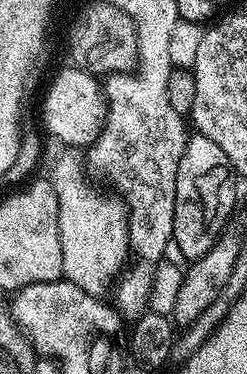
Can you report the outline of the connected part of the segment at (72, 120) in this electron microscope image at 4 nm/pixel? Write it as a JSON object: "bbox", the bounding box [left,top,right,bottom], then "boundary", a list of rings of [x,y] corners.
{"bbox":[41,64,107,148],"boundary":[[[72,64],[66,67],[66,70],[61,70],[54,76],[53,83],[45,94],[41,114],[54,139],[74,148],[88,148],[99,136],[101,124],[105,121],[107,99],[102,83],[94,75]]]}

